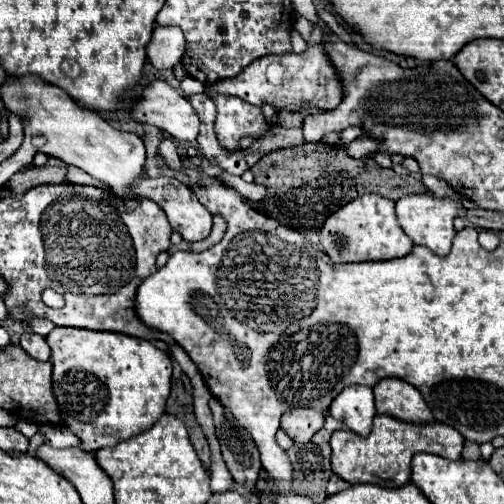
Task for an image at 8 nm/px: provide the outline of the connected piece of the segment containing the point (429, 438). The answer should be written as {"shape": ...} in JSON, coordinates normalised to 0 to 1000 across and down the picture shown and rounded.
{"shape":[[[746,823],[734,867],[714,867],[687,851],[659,859],[655,915],[659,915],[659,935],[690,958],[738,958],[778,970],[778,966],[798,966],[813,954],[813,915],[825,899],[861,899],[905,915],[913,911],[917,883],[921,867],[889,843],[885,847],[877,839],[817,843],[778,831],[770,823]]]}

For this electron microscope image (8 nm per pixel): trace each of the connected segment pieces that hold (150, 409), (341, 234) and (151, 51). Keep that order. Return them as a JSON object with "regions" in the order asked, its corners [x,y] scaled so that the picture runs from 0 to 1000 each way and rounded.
{"regions":[[[[111,649],[95,669],[103,776],[123,839],[151,859],[159,891],[187,899],[298,851],[321,827],[341,760],[337,708],[290,673],[218,657]]],[[[738,383],[710,391],[706,399],[694,399],[663,419],[635,454],[635,482],[663,522],[770,518],[810,506],[821,490],[817,474],[790,446],[782,399],[766,399],[762,391],[746,391]]],[[[306,54],[302,77],[290,93],[294,121],[310,137],[345,137],[365,109],[365,65],[357,54]]]]}

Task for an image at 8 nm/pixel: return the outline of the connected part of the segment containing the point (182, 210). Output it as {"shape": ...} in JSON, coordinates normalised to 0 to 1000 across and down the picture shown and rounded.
{"shape":[[[278,351],[258,367],[258,375],[262,375],[266,387],[286,387],[286,391],[306,395],[325,415],[325,423],[333,427],[333,438],[337,438],[341,454],[353,458],[365,478],[385,482],[385,478],[401,478],[417,466],[417,454],[421,454],[417,419],[409,411],[401,411],[397,399],[389,395],[389,387],[381,383],[381,375],[365,363],[357,363],[353,355],[345,355],[345,351],[313,351],[313,355]]]}

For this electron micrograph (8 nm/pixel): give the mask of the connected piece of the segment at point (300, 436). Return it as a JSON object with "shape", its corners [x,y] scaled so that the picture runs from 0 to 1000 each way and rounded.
{"shape":[[[579,812],[560,823],[556,847],[587,879],[611,879],[643,843],[643,819],[623,812]]]}

